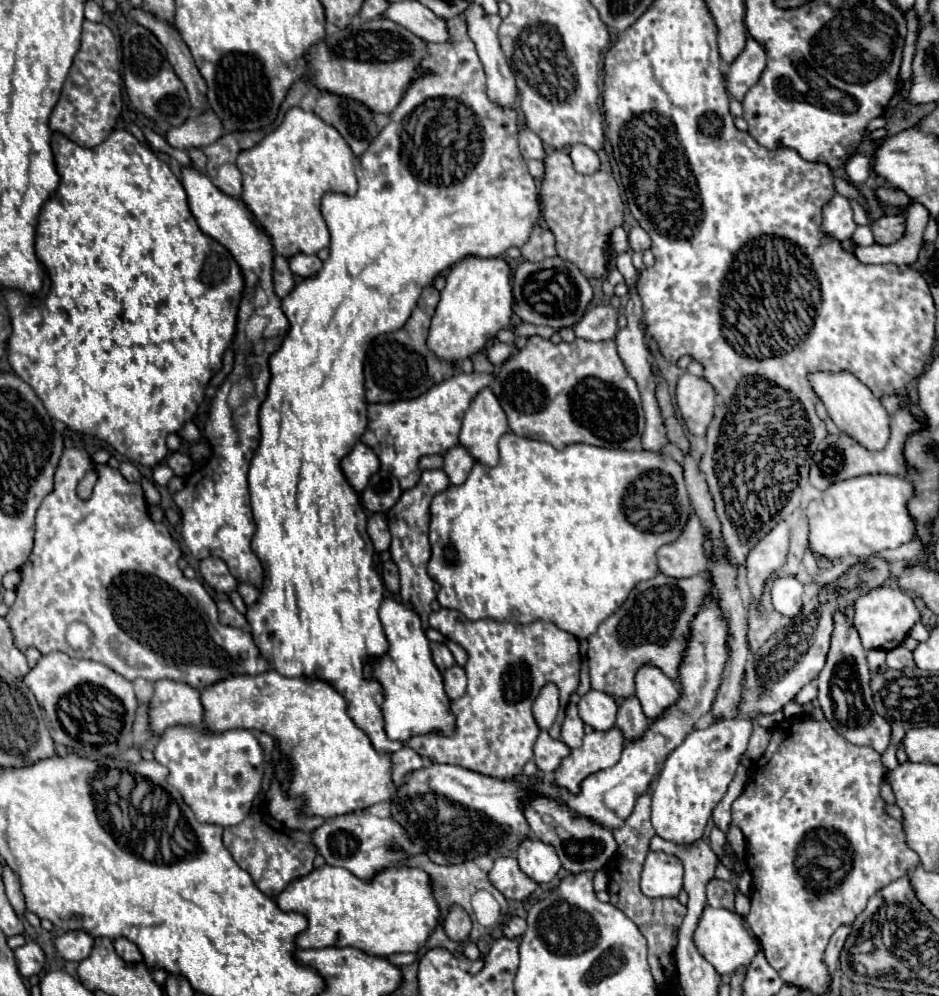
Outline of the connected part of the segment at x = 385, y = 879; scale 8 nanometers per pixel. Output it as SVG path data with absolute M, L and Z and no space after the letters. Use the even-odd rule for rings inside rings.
M322 866L308 876L292 882L276 904L284 912L298 912L308 918L308 928L296 944L308 948L350 946L376 956L418 952L434 928L440 924L440 908L432 892L430 876L420 868L384 870L372 882L360 882L352 872Z

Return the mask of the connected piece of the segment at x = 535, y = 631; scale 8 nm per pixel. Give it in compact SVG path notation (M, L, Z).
M446 608L430 614L430 626L466 650L468 664L464 670L468 688L464 696L450 702L450 712L456 718L454 734L450 738L430 732L412 736L408 746L438 764L458 764L486 776L512 780L522 774L524 764L532 760L532 746L540 734L532 716L532 704L548 682L558 684L560 690L560 712L548 732L552 738L560 738L566 704L570 694L578 688L578 640L570 632L544 620L536 620L528 626L496 620L470 622L458 610Z

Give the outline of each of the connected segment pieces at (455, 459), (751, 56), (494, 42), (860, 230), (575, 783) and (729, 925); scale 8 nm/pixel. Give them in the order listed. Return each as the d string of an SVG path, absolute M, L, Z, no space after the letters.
M456 446L448 450L448 454L444 454L444 472L448 474L452 486L460 486L470 474L472 466L474 466L474 460L462 446Z
M746 38L746 46L740 52L740 56L726 68L724 74L726 90L738 102L742 102L746 92L758 82L764 66L766 66L766 54L762 46L754 38Z
M470 4L462 14L464 14L464 18L468 18L468 34L470 34L472 42L476 44L476 52L484 64L484 72L488 78L488 96L498 106L514 106L514 102L516 102L516 80L514 80L514 74L512 74L512 70L510 70L502 50L500 50L500 42L498 42L498 34L496 34L502 18L499 14L486 14L484 8L478 4Z
M858 226L850 240L852 240L856 246L870 246L870 244L874 244L874 236L872 236L870 226Z
M618 728L586 734L584 746L574 748L570 756L560 762L560 766L552 774L552 784L568 790L570 794L578 794L584 778L598 770L610 768L620 760L620 740L622 734Z
M710 906L704 908L704 918L700 918L700 926L696 930L696 946L720 976L724 974L732 976L738 968L750 966L754 956L762 950L752 930L748 930L742 924L742 916L738 912L724 910L724 908L710 908Z

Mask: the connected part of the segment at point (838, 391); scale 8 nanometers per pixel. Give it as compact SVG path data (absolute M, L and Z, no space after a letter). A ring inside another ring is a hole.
M818 370L808 374L808 382L816 392L816 396L822 400L828 416L842 432L856 438L862 446L868 446L868 450L882 450L886 446L890 434L890 416L878 402L878 398L870 392L870 388L862 384L854 374L846 370L842 372Z

